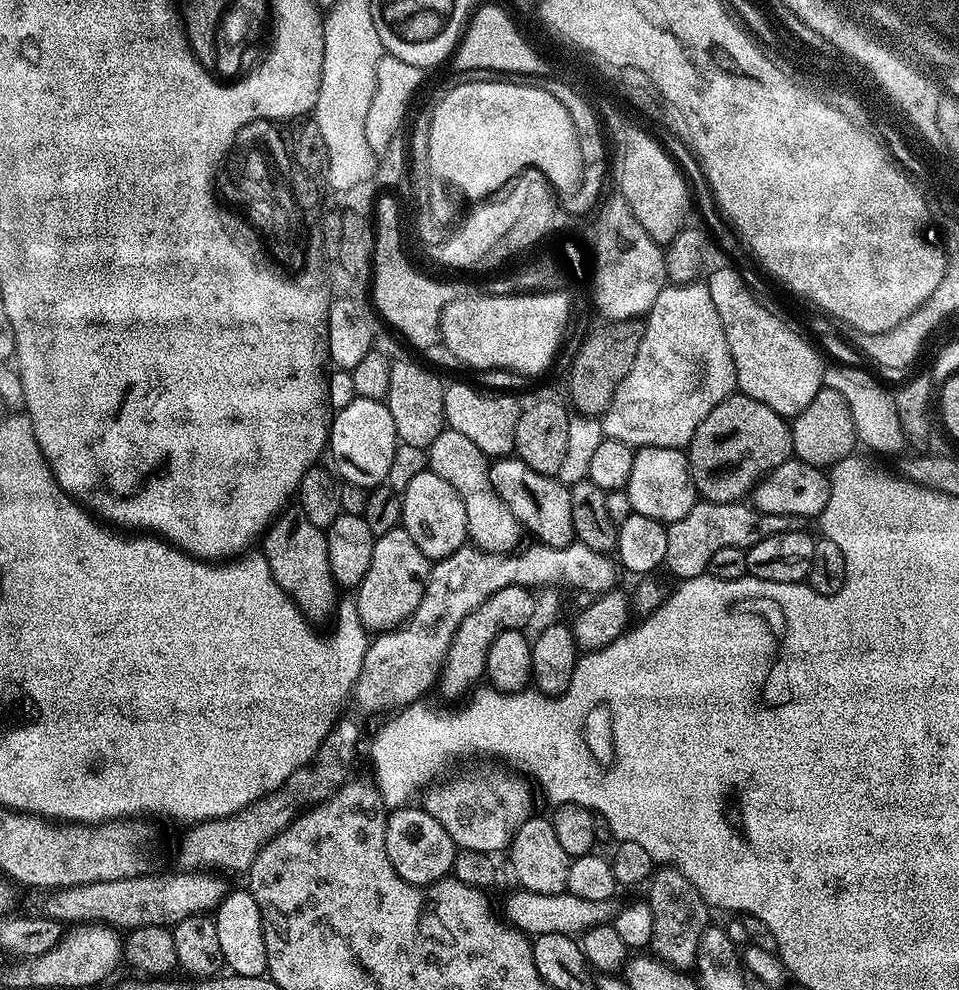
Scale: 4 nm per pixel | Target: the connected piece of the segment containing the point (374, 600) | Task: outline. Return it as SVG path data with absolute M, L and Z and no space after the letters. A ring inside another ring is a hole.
M402 526L386 530L386 534L377 536L374 554L370 558L370 570L366 570L366 578L362 578L354 592L356 609L364 627L379 634L408 620L414 614L418 602L422 602L424 583L428 580L429 571L428 556L418 550L418 542L414 542L414 538L410 538L410 534Z

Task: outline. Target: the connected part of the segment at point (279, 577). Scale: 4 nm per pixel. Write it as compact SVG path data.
M288 506L269 523L263 533L262 554L274 574L278 586L313 622L333 615L338 607L338 585L330 570L330 554L325 529L314 526L299 507Z

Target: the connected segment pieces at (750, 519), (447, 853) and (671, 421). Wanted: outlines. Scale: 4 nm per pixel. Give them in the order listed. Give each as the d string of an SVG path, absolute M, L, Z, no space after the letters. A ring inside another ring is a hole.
M698 502L686 514L686 518L678 518L672 524L667 525L666 534L666 558L663 562L665 569L676 575L677 581L689 580L695 576L702 576L707 573L710 558L717 550L723 550L725 546L738 546L745 550L753 548L762 538L770 538L774 534L783 532L803 532L806 528L806 520L803 516L794 514L768 514L761 512L759 508L748 502L737 502L734 504L710 504L707 502Z
M405 806L395 809L388 816L388 825L386 826L386 854L390 858L390 866L408 884L419 884L421 886L431 886L438 881L445 879L452 871L452 863L458 851L456 844L451 840L446 830L442 828L434 817L425 811L423 807Z
M669 283L647 312L634 366L630 366L630 374L626 374L622 386L618 386L610 406L604 411L604 435L609 440L631 444L633 449L650 446L687 449L688 443L694 438L694 430L702 426L702 418L706 418L706 414L710 414L718 402L736 391L734 358L730 358L730 346L726 342L718 310L714 310L714 302L710 302L707 283Z

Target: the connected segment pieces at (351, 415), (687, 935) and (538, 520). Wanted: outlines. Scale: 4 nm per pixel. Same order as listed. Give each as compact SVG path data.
M357 396L350 406L339 409L330 420L330 456L336 463L334 472L345 484L353 484L359 488L374 489L385 483L390 474L390 462L394 458L394 450L398 441L394 430L394 418L390 418L390 410L384 400L371 400Z
M671 866L657 867L652 873L651 880L647 881L647 888L646 899L654 914L651 951L671 968L691 969L696 962L702 930L710 926L710 905L706 897L700 893L700 889L693 886L690 878L686 878L686 874Z
M496 458L488 465L490 482L498 498L508 507L525 533L533 532L539 543L561 548L574 540L574 522L570 518L570 488L555 476L538 474L518 458Z

